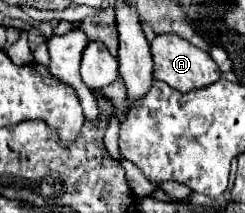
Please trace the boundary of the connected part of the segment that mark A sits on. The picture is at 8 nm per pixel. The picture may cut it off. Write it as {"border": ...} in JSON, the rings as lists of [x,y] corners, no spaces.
{"border":[[[177,34],[155,36],[151,42],[151,54],[153,54],[153,62],[155,62],[155,70],[153,70],[155,80],[169,84],[171,88],[175,88],[183,94],[189,90],[195,90],[195,88],[205,88],[221,78],[221,70],[213,62],[213,58],[205,50],[189,44],[185,38],[177,36]]]}

